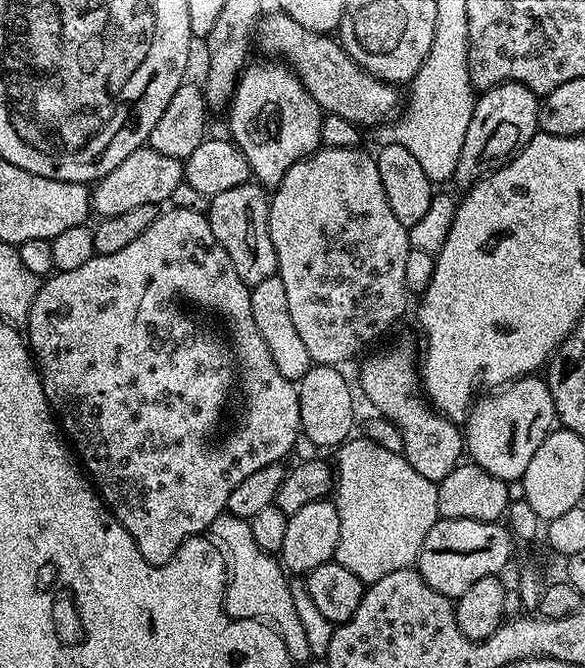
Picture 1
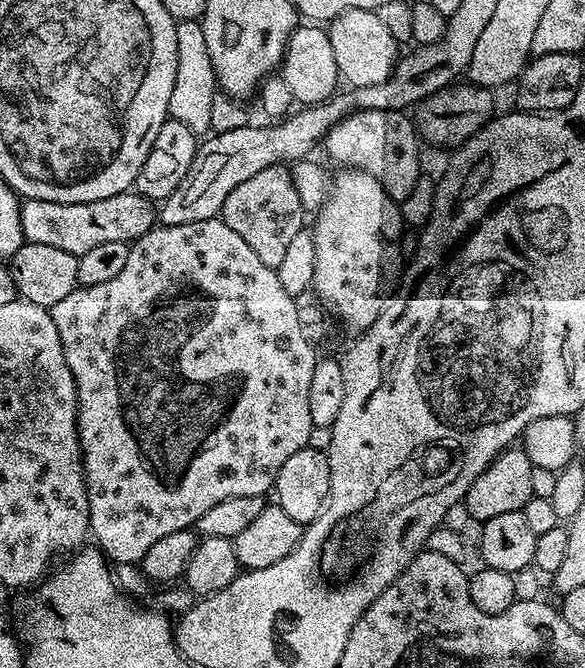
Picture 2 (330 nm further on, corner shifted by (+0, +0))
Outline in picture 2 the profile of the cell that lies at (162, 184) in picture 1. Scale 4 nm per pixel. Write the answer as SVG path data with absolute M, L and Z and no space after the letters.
M134 190L102 198L98 202L50 202L25 199L20 206L22 234L27 242L43 242L66 250L66 254L81 256L102 242L131 242L146 234L157 223L158 212L153 201Z

